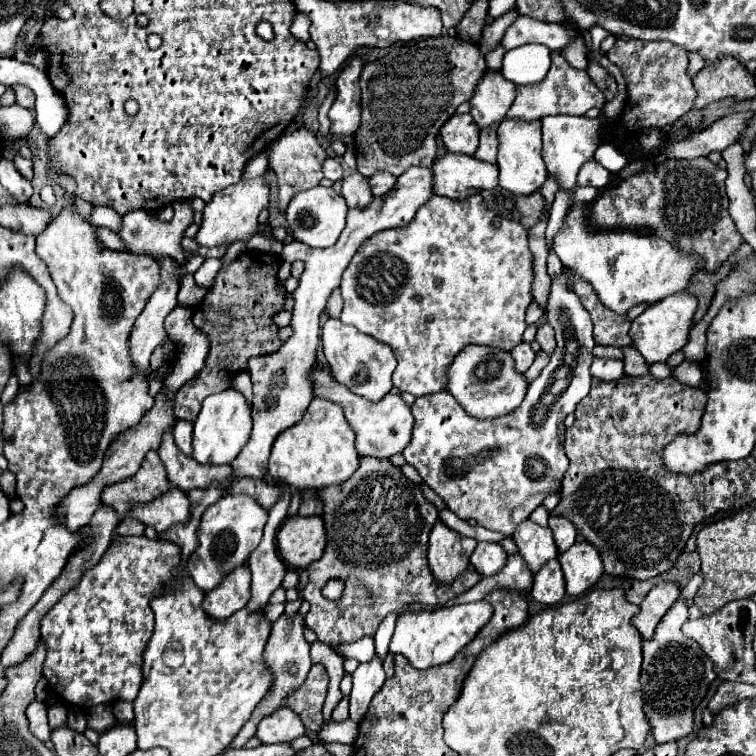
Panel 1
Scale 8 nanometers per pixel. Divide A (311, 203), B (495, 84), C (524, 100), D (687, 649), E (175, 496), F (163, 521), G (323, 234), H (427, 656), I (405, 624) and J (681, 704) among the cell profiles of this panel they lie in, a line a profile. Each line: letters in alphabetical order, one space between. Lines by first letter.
A G
B
C
D J
E F
H I

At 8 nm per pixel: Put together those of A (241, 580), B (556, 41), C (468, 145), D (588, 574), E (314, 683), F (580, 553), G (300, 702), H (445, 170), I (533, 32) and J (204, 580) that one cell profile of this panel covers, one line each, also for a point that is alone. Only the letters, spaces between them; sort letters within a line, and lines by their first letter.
A
B I
C
D F
E G
H
J

